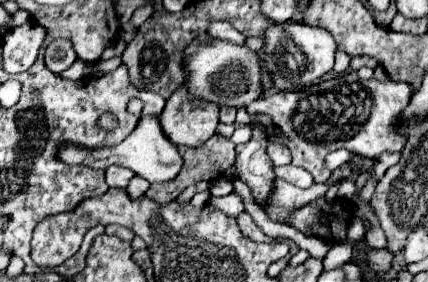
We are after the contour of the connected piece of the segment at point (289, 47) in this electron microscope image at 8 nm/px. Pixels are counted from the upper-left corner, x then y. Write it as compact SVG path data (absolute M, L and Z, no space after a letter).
M285 22L273 24L265 34L265 66L273 74L273 82L277 90L301 90L315 84L321 76L333 70L337 44L333 36L309 24L299 22Z

